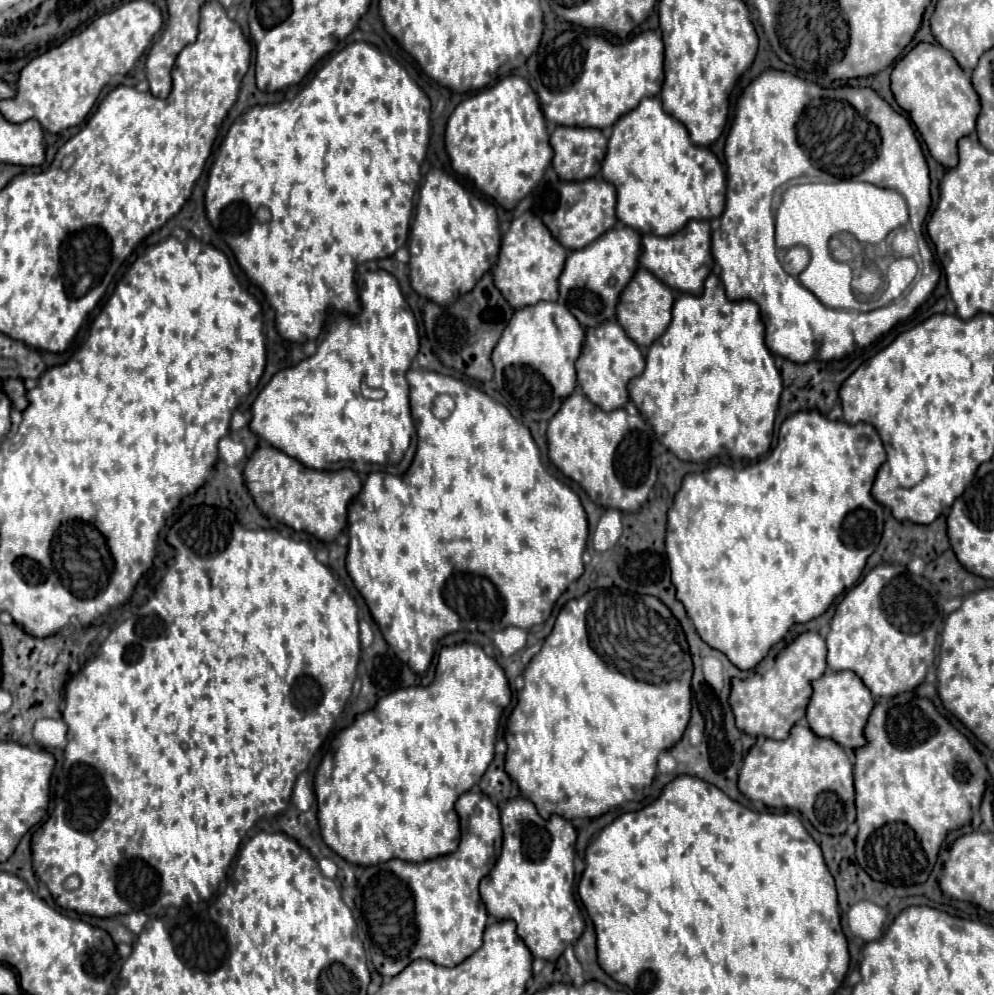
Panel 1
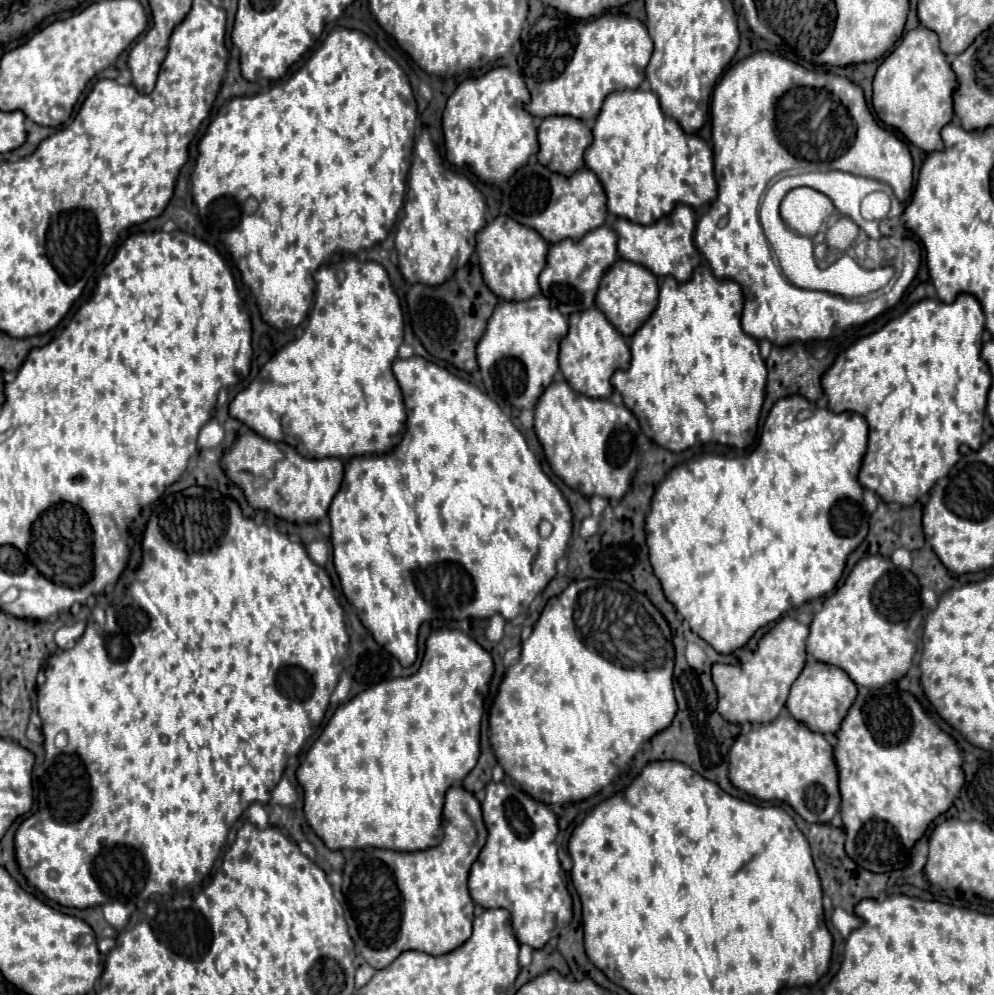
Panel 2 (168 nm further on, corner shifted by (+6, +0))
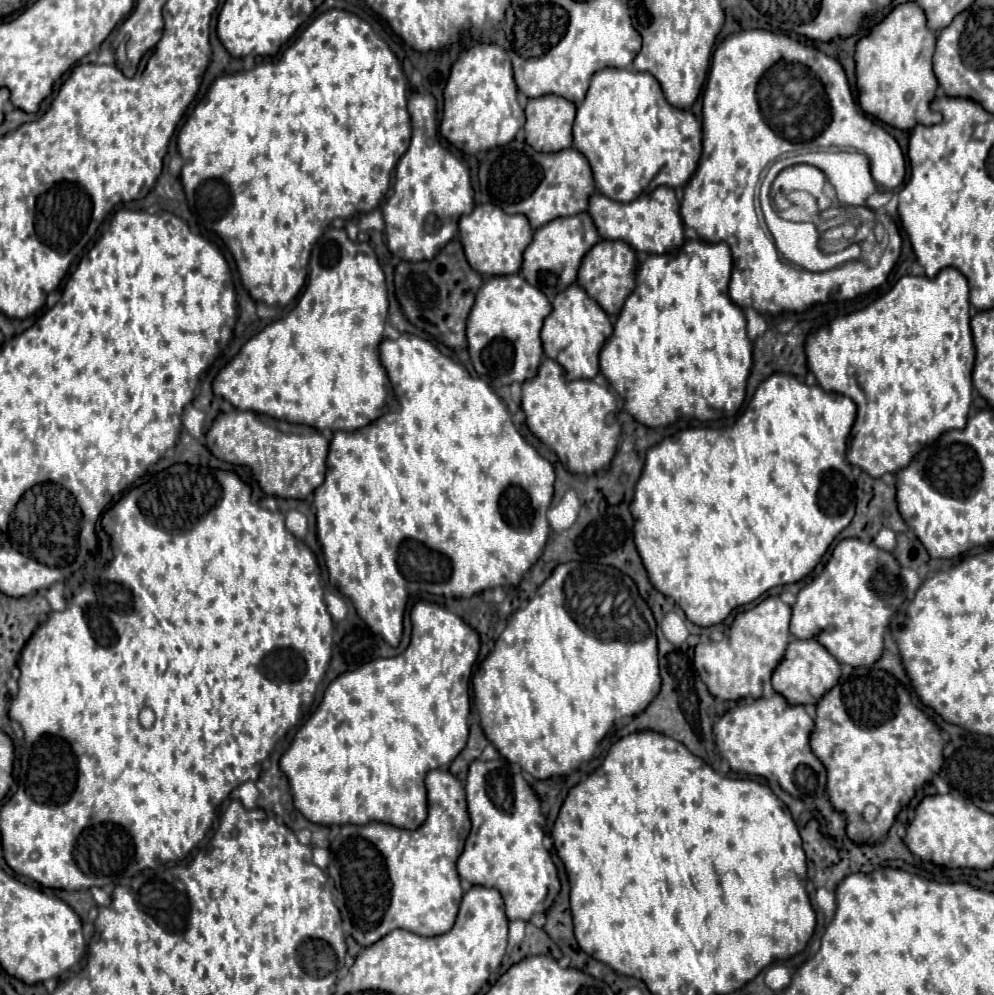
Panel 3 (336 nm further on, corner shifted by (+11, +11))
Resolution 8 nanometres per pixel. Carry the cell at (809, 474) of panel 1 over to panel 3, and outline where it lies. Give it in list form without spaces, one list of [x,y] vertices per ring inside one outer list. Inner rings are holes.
[[[772,373],[768,379],[764,379],[758,385],[748,407],[744,409],[744,413],[736,419],[732,427],[726,427],[726,429],[688,427],[688,429],[676,431],[674,435],[678,437],[666,437],[658,445],[650,447],[646,451],[646,463],[644,463],[642,475],[634,487],[634,499],[630,503],[630,513],[634,517],[634,543],[646,567],[650,583],[660,593],[672,597],[692,623],[700,627],[708,627],[708,625],[716,625],[724,621],[732,609],[754,601],[768,589],[776,585],[796,583],[802,577],[806,577],[822,559],[822,555],[826,553],[834,537],[844,527],[848,527],[848,523],[854,517],[854,505],[856,505],[854,477],[852,477],[852,467],[846,459],[846,441],[848,441],[854,421],[856,421],[856,403],[850,397],[840,395],[840,393],[826,393],[822,387],[806,385],[788,373]]]

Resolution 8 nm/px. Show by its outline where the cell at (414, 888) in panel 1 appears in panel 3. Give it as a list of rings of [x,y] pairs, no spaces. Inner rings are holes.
[[[434,769],[426,775],[426,789],[428,789],[428,817],[426,821],[414,829],[400,829],[390,823],[372,821],[366,825],[342,825],[338,835],[330,841],[330,867],[328,873],[334,875],[336,883],[342,887],[346,897],[346,907],[352,917],[352,937],[362,945],[368,947],[376,943],[384,933],[392,929],[408,929],[412,933],[432,937],[446,933],[452,929],[460,897],[464,895],[460,887],[460,877],[456,871],[456,859],[462,853],[464,841],[470,833],[470,817],[466,809],[464,785],[450,773]]]

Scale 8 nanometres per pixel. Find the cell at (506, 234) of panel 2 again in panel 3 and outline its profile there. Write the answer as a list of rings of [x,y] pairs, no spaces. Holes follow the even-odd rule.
[[[482,203],[472,209],[472,213],[462,215],[458,219],[460,241],[464,245],[464,255],[472,269],[476,269],[484,277],[492,275],[508,275],[520,271],[520,253],[524,253],[524,245],[532,241],[532,229],[524,215],[508,215],[498,205]]]

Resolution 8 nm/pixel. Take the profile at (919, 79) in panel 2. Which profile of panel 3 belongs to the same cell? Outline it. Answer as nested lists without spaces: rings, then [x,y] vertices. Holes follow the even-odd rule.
[[[906,1],[894,7],[880,23],[876,23],[870,33],[856,43],[854,53],[856,89],[862,111],[904,131],[918,123],[934,125],[940,121],[940,113],[930,109],[930,101],[936,97],[938,87],[932,71],[934,45],[936,33],[928,29],[924,11],[916,1]]]

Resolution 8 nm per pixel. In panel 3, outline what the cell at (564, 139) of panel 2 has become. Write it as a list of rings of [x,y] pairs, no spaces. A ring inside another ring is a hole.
[[[558,95],[528,99],[524,109],[526,143],[542,153],[554,153],[572,145],[572,121],[576,105]]]

